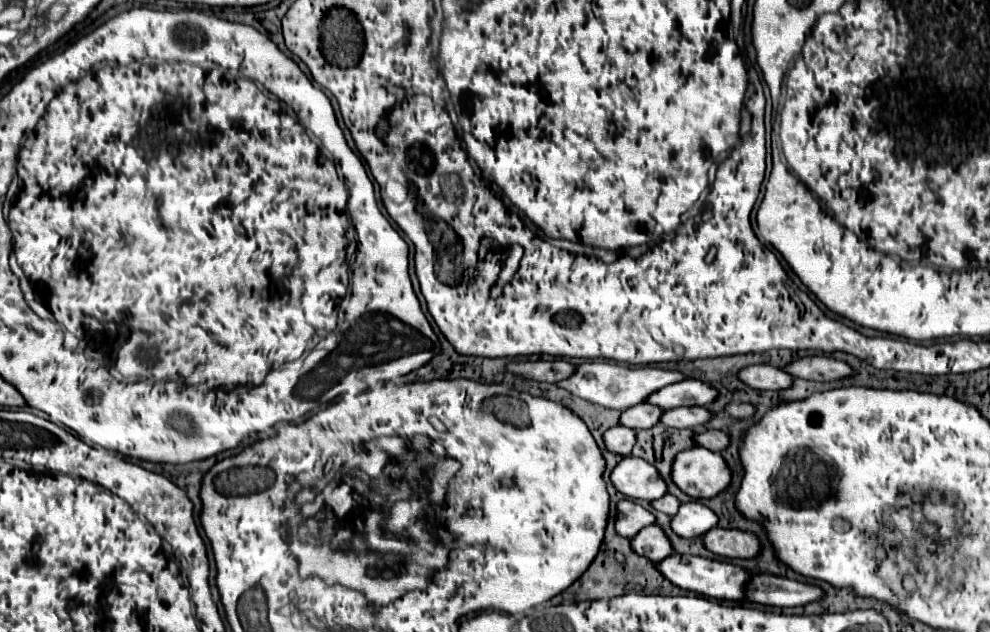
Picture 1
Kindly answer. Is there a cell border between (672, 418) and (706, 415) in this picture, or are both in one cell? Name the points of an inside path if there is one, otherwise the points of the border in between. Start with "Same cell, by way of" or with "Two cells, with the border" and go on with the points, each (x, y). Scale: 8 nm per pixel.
Same cell, by way of (684, 417)

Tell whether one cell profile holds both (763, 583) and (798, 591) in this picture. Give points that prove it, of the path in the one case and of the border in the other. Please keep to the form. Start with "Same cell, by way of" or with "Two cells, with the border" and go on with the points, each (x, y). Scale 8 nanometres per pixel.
Same cell, by way of (781, 584)

